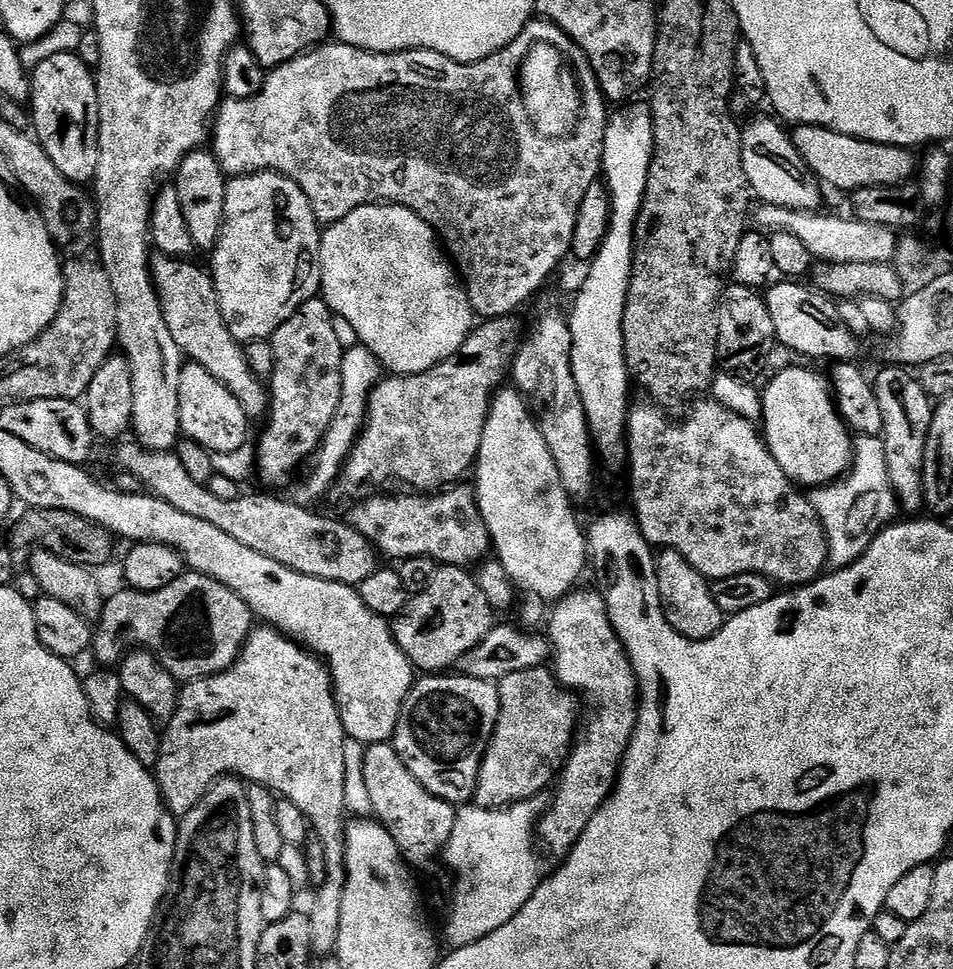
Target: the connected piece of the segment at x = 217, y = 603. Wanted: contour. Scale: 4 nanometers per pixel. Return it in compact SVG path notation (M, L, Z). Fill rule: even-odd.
M185 571L170 586L162 586L157 592L136 592L133 588L125 587L124 592L116 592L107 597L104 609L94 628L94 639L90 649L91 655L96 655L97 665L116 666L133 651L134 645L147 650L160 661L161 666L170 670L177 682L203 680L205 676L216 676L219 672L235 664L248 637L254 631L252 611L222 582L204 576L200 572Z

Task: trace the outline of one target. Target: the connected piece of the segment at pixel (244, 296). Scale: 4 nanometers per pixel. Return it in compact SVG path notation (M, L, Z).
M254 172L251 176L237 176L228 180L226 186L226 210L224 211L224 225L220 231L220 237L216 243L216 247L211 249L212 268L210 267L210 275L216 293L218 294L218 306L222 310L222 318L226 322L226 326L230 330L230 334L234 334L234 338L240 341L241 345L250 344L254 340L271 341L272 335L278 330L278 326L282 326L282 322L286 322L302 307L308 300L317 299L320 292L320 237L322 235L322 225L316 219L314 210L310 206L310 202L306 198L306 194L302 194L302 190L290 178L281 176L279 172Z

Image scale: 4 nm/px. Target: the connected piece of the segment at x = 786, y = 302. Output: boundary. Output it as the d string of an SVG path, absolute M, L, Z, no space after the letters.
M800 282L780 283L784 284L773 283L766 292L777 341L785 344L790 351L809 356L812 360L855 361L861 341L848 329L846 322L842 322L842 314L838 314L836 309L837 301L815 287L803 288Z

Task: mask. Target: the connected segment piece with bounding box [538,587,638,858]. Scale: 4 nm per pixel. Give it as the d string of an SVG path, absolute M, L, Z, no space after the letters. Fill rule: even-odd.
M583 588L569 592L553 607L556 608L553 612L551 609L546 620L546 639L554 664L556 660L556 679L563 688L573 693L584 692L583 699L586 704L588 699L592 707L592 717L583 721L575 737L572 753L568 755L558 777L555 785L556 801L552 809L549 812L547 809L538 821L538 840L543 851L553 852L557 858L563 858L571 852L592 815L611 796L636 729L638 711L638 685L628 651L624 649L624 643L610 622L602 594L598 590L592 589L591 592Z

